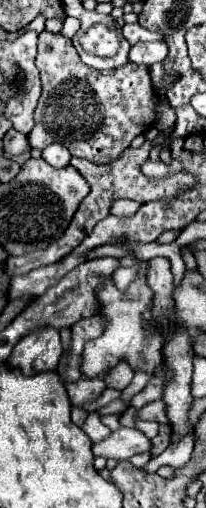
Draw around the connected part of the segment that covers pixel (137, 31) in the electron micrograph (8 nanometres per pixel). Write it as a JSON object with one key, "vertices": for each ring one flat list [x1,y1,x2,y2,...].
{"vertices":[[138,23,134,25,124,25,122,27,122,33,124,33,124,39,130,41,130,45,136,45,140,41,164,41,164,37,160,33,152,33,144,27,140,27]]}

